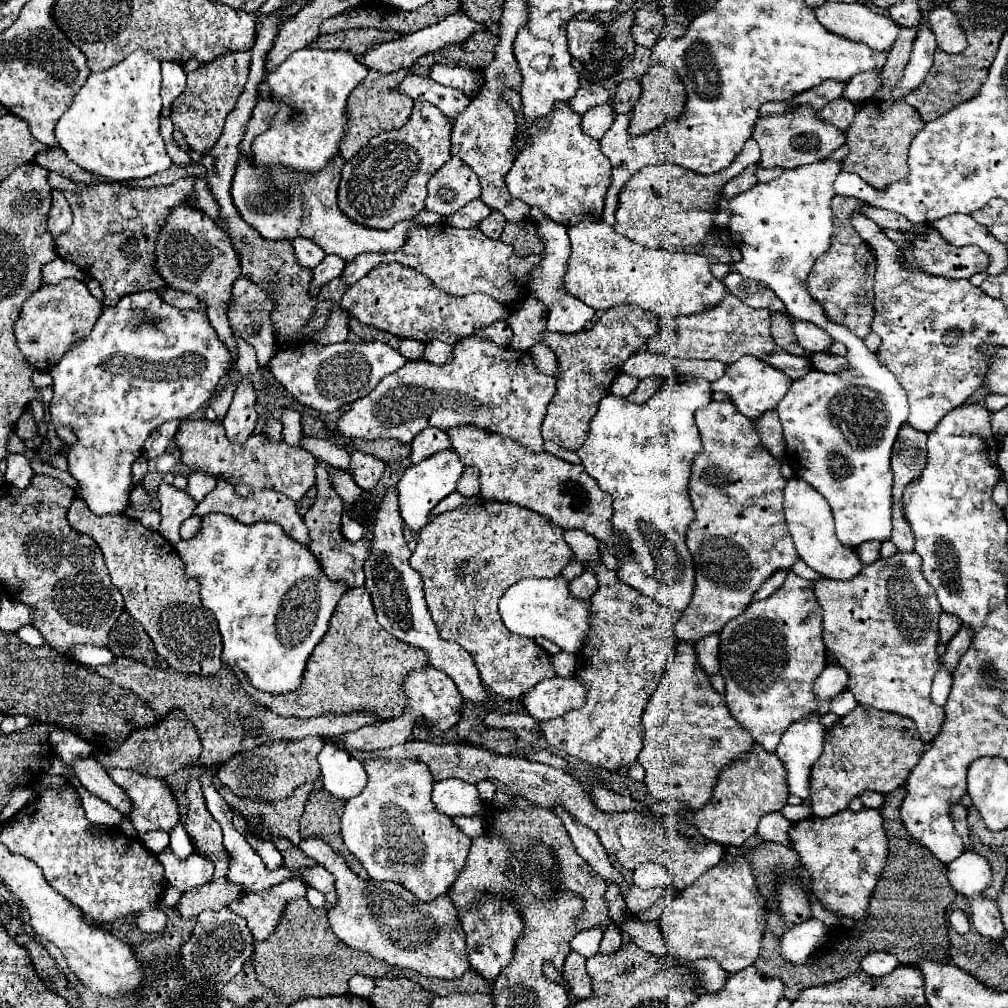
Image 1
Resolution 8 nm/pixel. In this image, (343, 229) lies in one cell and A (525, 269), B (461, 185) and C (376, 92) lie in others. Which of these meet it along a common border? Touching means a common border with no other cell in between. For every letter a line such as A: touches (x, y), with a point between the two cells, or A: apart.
A: touches (401, 243)
B: touches (434, 212)
C: touches (341, 156)

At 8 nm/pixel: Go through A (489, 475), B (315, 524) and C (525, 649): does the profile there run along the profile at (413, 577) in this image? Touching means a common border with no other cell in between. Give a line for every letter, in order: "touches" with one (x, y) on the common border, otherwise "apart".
A: apart
B: touches (366, 560)
C: touches (438, 628)

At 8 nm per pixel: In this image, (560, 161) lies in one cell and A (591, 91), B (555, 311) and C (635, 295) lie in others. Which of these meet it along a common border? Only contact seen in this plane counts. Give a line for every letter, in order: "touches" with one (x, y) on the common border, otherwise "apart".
A: touches (574, 110)
B: touches (548, 216)
C: touches (584, 220)

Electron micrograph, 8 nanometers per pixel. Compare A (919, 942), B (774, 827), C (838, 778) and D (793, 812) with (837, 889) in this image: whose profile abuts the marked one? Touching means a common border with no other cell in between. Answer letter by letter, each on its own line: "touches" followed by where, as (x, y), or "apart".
A: touches (880, 872)
B: touches (789, 836)
C: touches (830, 815)
D: touches (802, 820)

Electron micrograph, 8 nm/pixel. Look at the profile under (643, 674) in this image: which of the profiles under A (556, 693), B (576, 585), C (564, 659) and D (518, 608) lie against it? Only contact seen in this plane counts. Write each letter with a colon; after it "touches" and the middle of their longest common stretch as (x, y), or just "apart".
A: touches (574, 708)
B: touches (596, 581)
C: touches (575, 664)
D: touches (585, 629)

